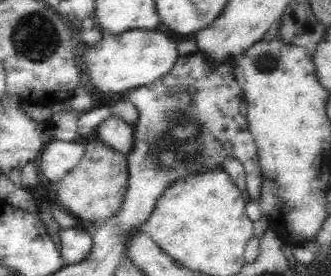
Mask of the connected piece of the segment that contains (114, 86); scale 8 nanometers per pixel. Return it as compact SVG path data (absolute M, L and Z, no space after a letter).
M134 29L121 35L104 34L99 43L89 45L83 58L94 89L102 93L122 93L128 89L148 85L166 75L180 56L177 45L178 43L170 37L169 33L164 31L160 33L157 30Z

